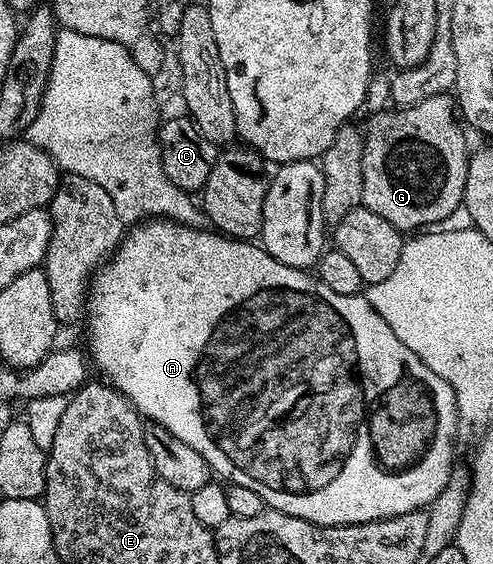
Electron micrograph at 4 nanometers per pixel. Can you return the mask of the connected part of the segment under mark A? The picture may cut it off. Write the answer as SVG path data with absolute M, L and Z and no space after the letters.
M164 218L131 225L105 265L93 275L84 314L87 319L90 317L88 354L93 369L95 366L103 374L99 375L119 390L143 419L168 428L176 440L184 440L188 448L196 448L219 479L252 488L271 510L303 518L318 526L347 526L429 507L436 496L444 492L444 484L448 484L448 476L456 465L454 433L460 427L456 396L448 380L440 380L412 348L398 339L365 296L340 296L340 292L332 292L332 288L313 273L280 264L280 260L253 241L227 238L210 228L181 226Z

